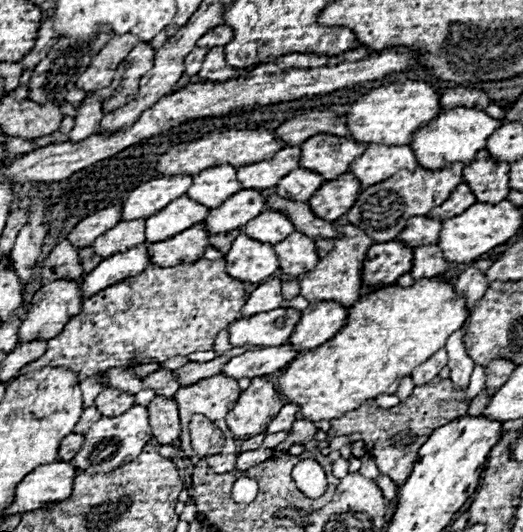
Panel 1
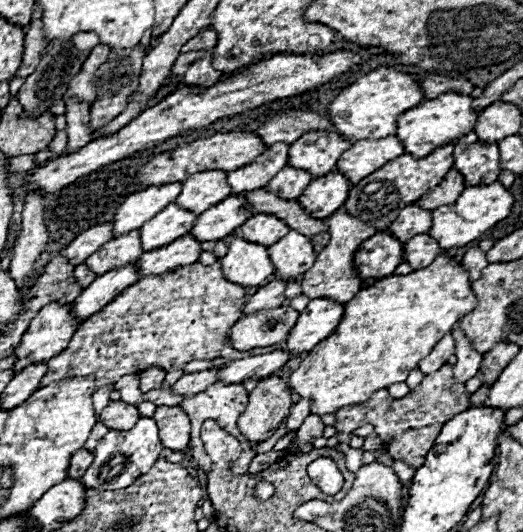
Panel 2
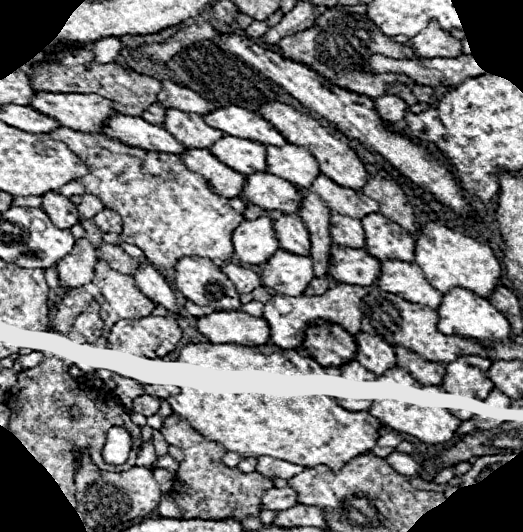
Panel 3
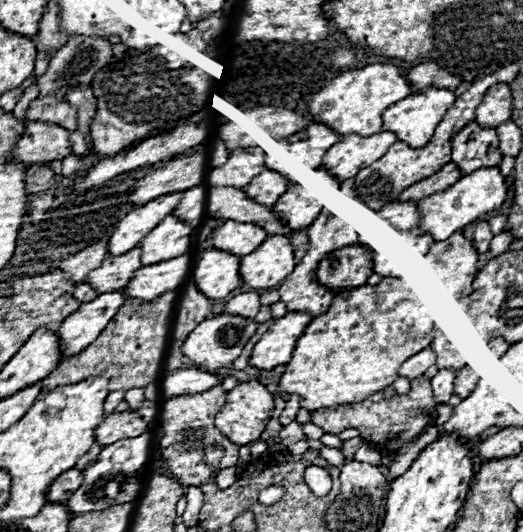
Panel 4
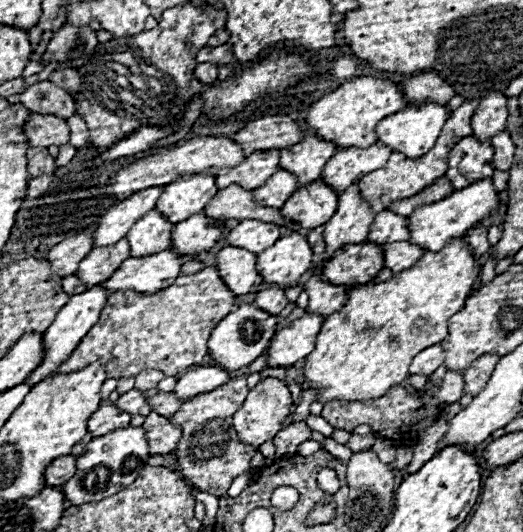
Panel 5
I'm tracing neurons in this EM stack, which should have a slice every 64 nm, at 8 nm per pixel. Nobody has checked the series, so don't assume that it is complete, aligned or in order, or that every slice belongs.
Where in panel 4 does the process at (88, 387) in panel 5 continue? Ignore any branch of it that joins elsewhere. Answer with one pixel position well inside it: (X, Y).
(40, 448)

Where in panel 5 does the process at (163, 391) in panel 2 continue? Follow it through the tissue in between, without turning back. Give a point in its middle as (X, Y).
(135, 401)

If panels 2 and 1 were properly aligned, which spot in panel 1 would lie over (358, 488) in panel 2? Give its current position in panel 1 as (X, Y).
(340, 495)

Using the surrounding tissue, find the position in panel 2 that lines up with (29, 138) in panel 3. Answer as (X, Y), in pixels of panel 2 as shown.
(37, 401)

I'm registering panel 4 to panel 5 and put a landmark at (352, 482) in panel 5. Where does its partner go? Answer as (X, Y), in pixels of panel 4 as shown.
(341, 484)

